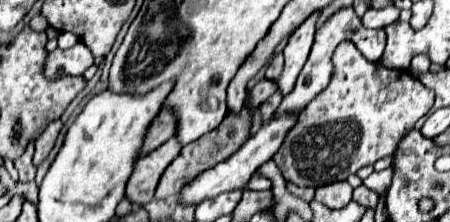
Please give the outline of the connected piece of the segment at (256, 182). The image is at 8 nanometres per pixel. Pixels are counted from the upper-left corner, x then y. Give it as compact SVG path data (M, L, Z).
M254 173L252 179L248 181L248 185L244 189L250 189L250 191L266 191L266 189L270 189L270 179L266 179L260 173Z

